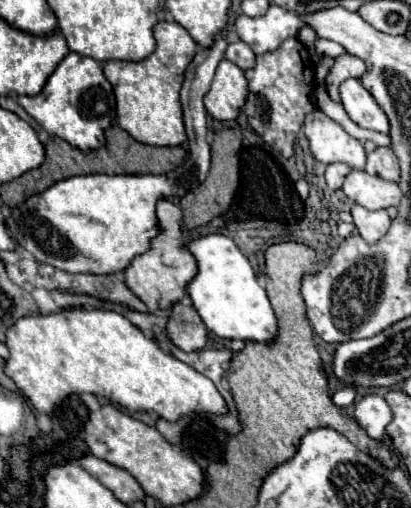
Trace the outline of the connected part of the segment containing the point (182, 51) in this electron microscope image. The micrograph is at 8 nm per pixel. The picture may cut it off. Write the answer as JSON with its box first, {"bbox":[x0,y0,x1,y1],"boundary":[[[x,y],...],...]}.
{"bbox":[104,20,198,146],"boundary":[[[162,20],[154,26],[156,50],[142,62],[110,60],[104,64],[104,76],[114,86],[118,124],[142,144],[150,146],[180,146],[184,144],[186,130],[180,108],[180,88],[184,72],[198,52],[198,44],[192,40],[186,28],[176,22]]]}

